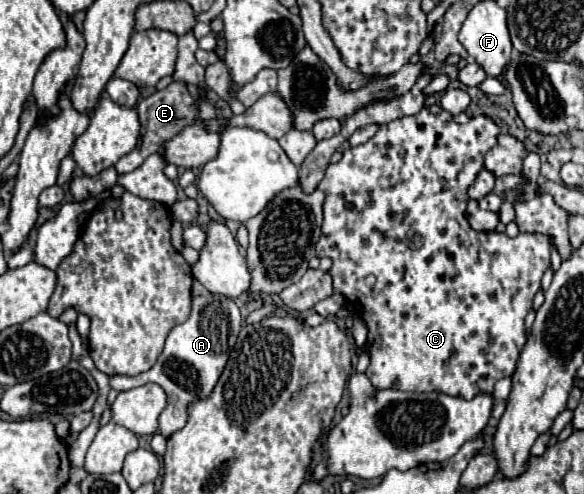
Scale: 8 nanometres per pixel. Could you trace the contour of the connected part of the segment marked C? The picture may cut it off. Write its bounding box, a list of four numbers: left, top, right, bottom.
[317,104,549,398]

